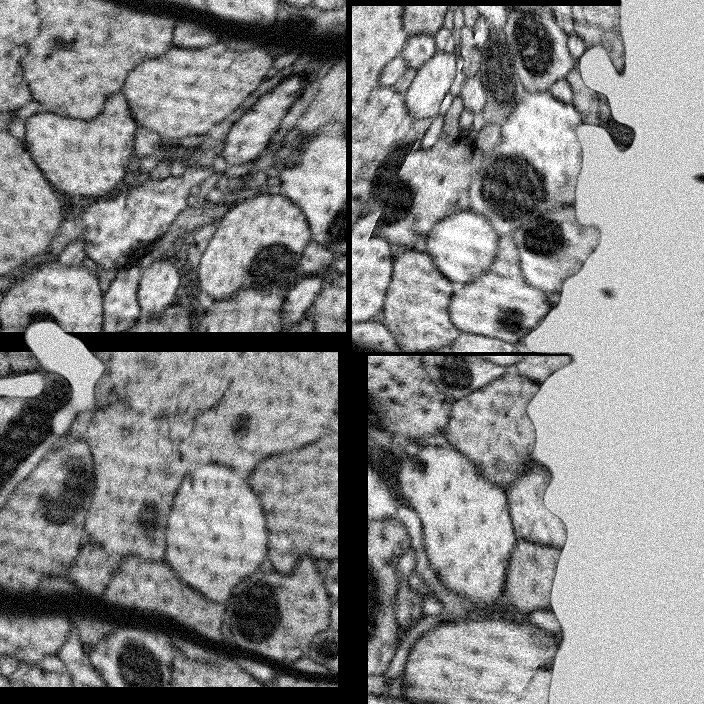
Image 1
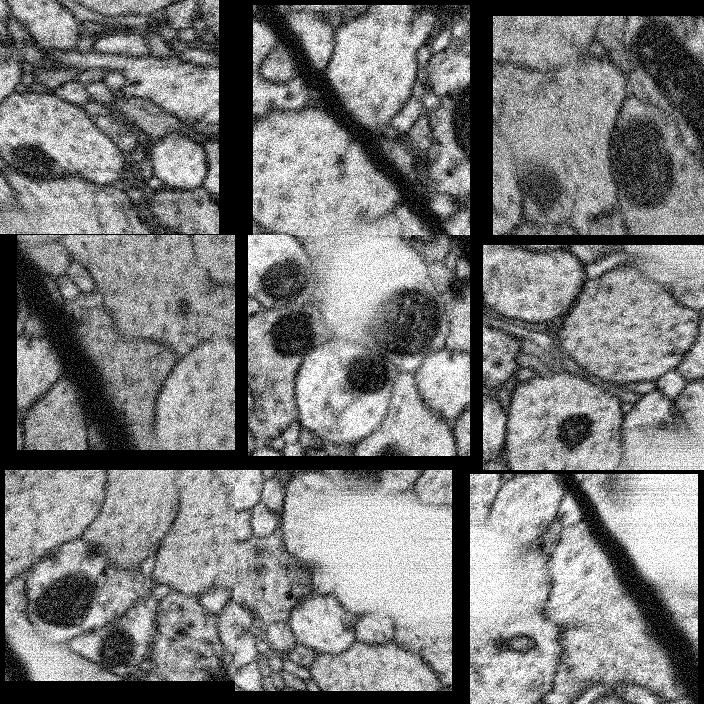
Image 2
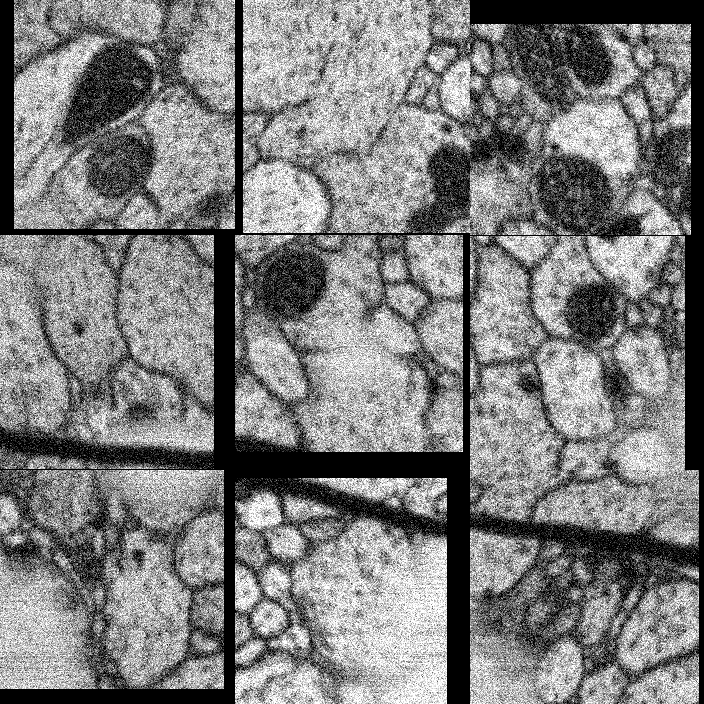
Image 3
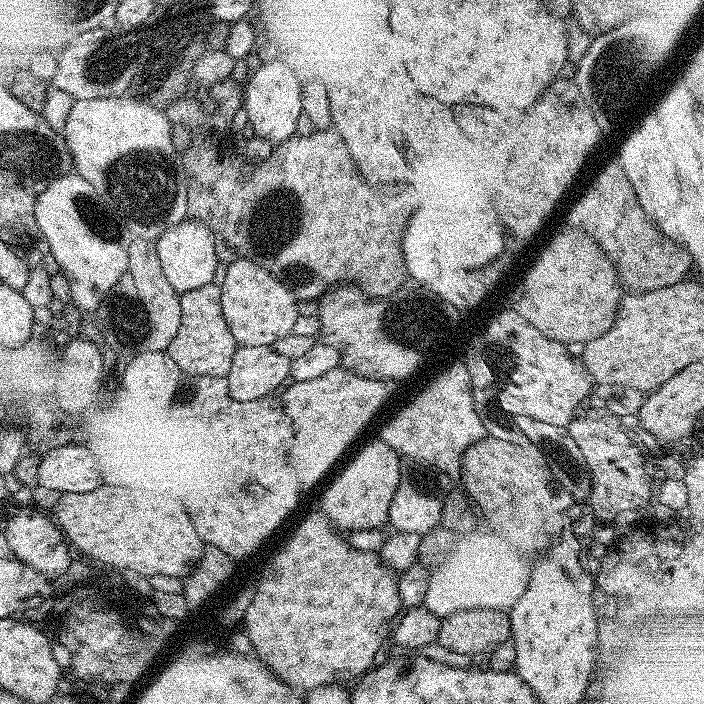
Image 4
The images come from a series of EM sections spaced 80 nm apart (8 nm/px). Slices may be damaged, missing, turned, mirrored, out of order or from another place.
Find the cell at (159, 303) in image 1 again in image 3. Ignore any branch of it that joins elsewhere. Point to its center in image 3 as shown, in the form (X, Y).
(559, 672)

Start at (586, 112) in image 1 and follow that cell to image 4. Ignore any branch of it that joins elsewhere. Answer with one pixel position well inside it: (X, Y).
(30, 90)

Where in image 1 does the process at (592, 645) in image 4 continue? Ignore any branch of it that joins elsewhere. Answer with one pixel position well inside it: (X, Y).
(467, 529)

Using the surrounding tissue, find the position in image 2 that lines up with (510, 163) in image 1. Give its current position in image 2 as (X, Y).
(406, 305)

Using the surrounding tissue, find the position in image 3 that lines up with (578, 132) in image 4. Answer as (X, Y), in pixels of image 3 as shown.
(157, 117)

